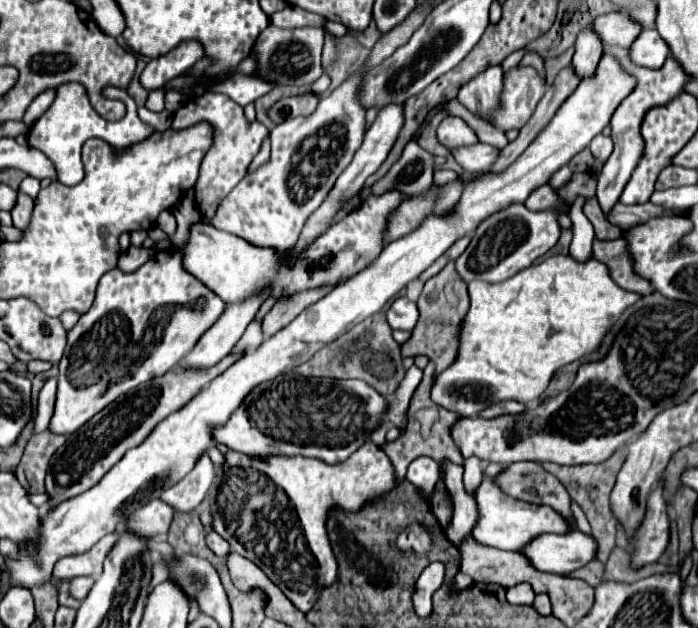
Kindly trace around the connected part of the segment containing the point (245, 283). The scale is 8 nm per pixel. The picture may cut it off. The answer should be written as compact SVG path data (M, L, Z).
M387 190L381 196L371 194L357 210L349 212L343 220L317 236L305 248L305 254L297 254L293 262L289 262L291 256L287 252L253 246L235 234L221 232L207 222L199 222L193 224L189 242L183 248L183 266L221 300L225 300L225 304L245 302L245 298L253 298L253 294L261 294L265 290L269 292L269 298L281 302L309 288L339 286L379 258L381 248L385 248L387 224L401 202L403 194L399 190Z

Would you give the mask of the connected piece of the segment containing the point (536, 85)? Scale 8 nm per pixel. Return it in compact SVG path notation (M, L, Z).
M511 68L505 72L503 84L501 108L493 114L493 126L507 132L511 128L521 128L529 120L545 92L545 82L533 68Z

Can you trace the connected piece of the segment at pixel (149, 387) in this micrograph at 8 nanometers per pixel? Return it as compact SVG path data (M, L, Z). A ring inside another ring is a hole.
M225 356L209 370L181 370L181 366L175 366L175 370L141 384L139 388L117 398L99 414L95 414L87 424L73 432L67 442L53 454L45 480L47 494L51 496L49 506L53 508L63 500L93 488L103 478L103 474L123 458L129 448L141 444L163 418L167 418L177 408L185 406L209 380L227 370L227 366L233 364L237 358L239 356Z

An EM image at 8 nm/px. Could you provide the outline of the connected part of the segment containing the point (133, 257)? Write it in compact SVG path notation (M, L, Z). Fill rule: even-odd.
M129 248L119 256L119 268L123 272L133 272L141 264L145 264L145 248Z

